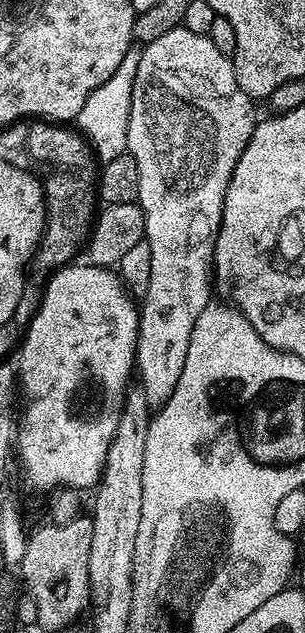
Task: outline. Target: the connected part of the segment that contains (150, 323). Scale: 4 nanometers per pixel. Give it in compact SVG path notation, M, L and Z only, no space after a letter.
M183 26L174 30L166 30L162 38L154 38L154 42L143 45L138 62L138 74L134 74L134 90L130 94L130 122L126 126L126 138L128 139L127 155L138 162L138 201L144 215L144 239L150 246L150 286L146 286L142 297L140 310L140 333L136 339L135 371L140 376L139 391L143 392L149 405L159 406L165 404L174 394L174 386L178 386L178 378L182 378L182 366L186 366L186 350L190 350L190 334L194 331L194 322L198 322L198 314L206 310L214 296L214 277L212 275L212 259L214 258L214 242L222 222L222 210L226 190L230 186L230 178L234 174L234 166L238 166L238 158L242 156L242 150L246 148L246 142L250 142L250 134L256 128L258 115L257 105L251 96L238 86L235 63L210 38L202 34L194 34L194 30L186 30Z

